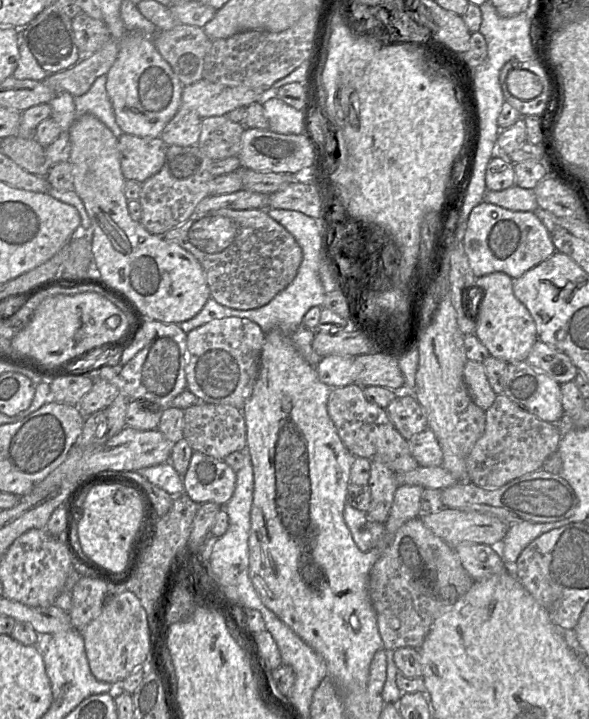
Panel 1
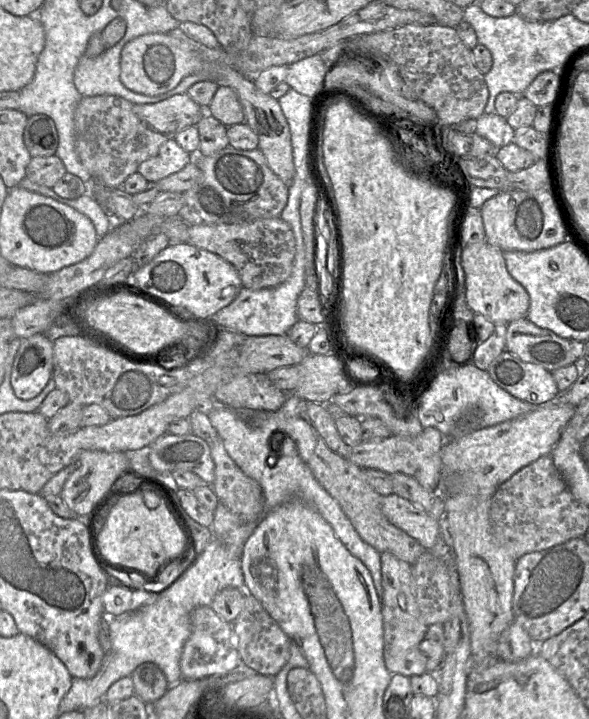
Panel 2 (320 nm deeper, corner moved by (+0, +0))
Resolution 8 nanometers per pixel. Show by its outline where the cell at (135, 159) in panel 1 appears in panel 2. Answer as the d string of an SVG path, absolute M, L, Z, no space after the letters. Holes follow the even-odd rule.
M170 139L160 146L154 157L142 162L137 172L149 183L156 183L182 170L193 160L192 154L185 151L174 139Z

